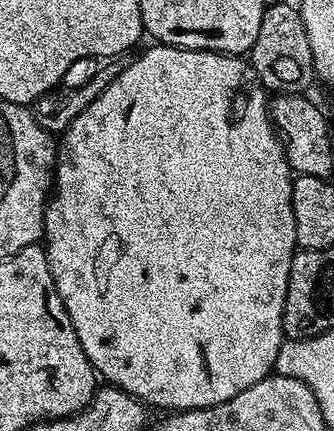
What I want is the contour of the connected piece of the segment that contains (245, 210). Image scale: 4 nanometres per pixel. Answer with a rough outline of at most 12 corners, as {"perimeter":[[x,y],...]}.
{"perimeter":[[161,43],[61,133],[43,234],[152,409],[272,375],[293,173],[243,56]]}

